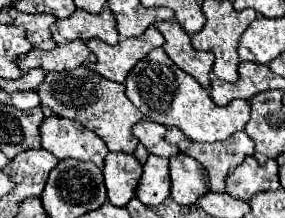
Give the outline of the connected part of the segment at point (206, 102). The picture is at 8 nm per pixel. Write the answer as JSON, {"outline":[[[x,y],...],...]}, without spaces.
{"outline":[[[162,48],[146,54],[126,78],[126,96],[128,100],[152,122],[164,126],[180,128],[190,140],[196,142],[218,142],[226,140],[238,130],[244,130],[250,118],[250,104],[246,100],[232,100],[224,108],[216,108],[210,94],[182,68],[178,68]]]}

